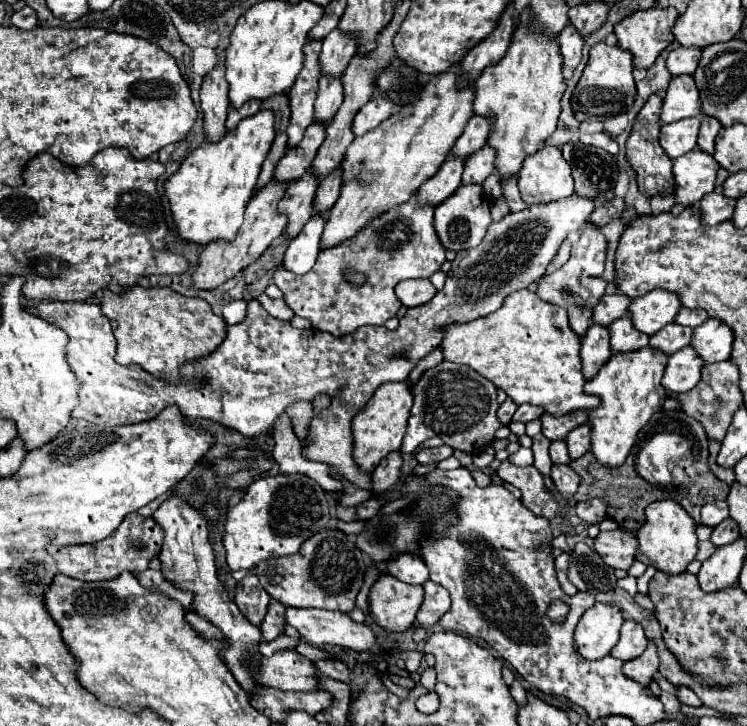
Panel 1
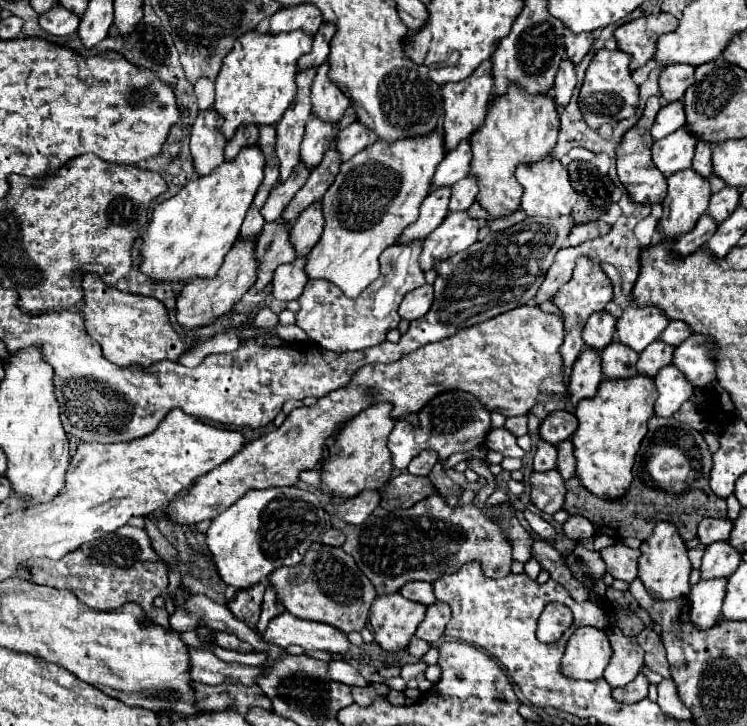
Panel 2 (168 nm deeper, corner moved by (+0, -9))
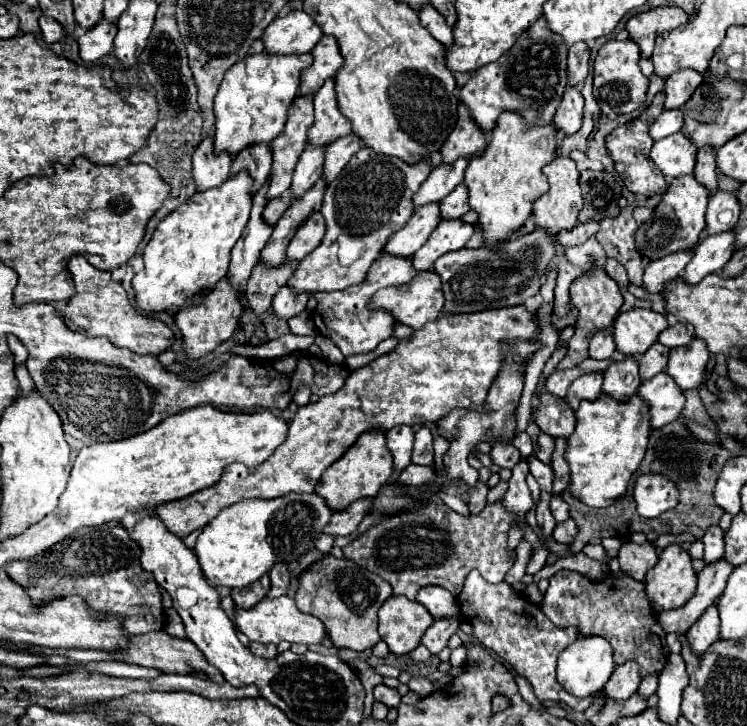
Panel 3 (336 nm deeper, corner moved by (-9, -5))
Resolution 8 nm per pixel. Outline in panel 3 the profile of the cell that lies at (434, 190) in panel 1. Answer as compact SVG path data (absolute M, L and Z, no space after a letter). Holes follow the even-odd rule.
M430 203L424 207L418 207L412 215L412 221L400 233L392 235L388 245L384 245L386 255L398 255L398 257L412 257L430 237L430 233L440 223L440 209L438 203Z

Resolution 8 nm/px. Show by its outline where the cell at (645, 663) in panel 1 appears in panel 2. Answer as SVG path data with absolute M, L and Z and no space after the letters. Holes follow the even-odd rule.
M639 673L629 685L613 689L613 697L621 703L637 703L647 697L647 689L649 689L649 679L643 673Z

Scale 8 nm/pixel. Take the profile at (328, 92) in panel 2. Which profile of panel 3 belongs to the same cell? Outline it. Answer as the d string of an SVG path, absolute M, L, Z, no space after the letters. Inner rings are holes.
M328 79L320 87L320 91L314 95L314 111L316 111L316 121L308 129L308 143L310 145L326 147L332 141L352 133L350 121L338 109L334 81Z

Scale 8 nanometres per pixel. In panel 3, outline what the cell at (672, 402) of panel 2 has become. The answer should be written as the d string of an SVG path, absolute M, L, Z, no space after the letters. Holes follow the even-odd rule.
M658 373L656 377L644 381L638 389L638 397L650 409L652 431L660 429L666 423L676 421L684 409L684 395L674 383L674 379L666 373Z

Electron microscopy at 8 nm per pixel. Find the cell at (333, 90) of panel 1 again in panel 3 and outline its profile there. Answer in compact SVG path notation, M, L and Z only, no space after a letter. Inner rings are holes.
M306 145L304 153L300 155L300 161L294 169L294 177L292 177L292 185L290 185L292 199L300 199L320 179L322 163L324 163L324 149Z

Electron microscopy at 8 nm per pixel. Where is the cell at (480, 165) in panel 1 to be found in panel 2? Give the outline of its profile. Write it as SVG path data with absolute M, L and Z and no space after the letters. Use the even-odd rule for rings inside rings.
M467 177L463 181L457 181L453 187L453 193L451 193L451 201L449 201L449 211L463 211L463 209L469 209L475 201L475 193L479 191L477 187L477 181L475 177Z

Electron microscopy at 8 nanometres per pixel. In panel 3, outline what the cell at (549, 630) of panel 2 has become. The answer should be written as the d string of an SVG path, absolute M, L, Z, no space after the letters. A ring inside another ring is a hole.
M558 571L550 577L550 587L540 609L556 627L575 627L584 636L600 636L610 641L614 663L636 661L640 665L640 677L658 675L670 655L666 633L658 623L658 615L648 605L644 583L622 573L608 573L602 581L590 581L576 571Z

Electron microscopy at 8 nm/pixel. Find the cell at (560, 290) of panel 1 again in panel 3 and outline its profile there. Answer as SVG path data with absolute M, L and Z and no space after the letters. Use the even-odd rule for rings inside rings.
M590 269L590 271L586 271L584 277L580 277L578 281L574 281L574 285L570 287L570 299L572 299L574 307L578 309L578 321L576 321L574 337L572 337L570 343L568 343L566 357L558 363L556 369L570 369L570 367L580 365L580 361L588 359L588 343L590 343L590 339L594 337L594 333L612 327L614 317L618 315L620 305L622 305L622 301L624 301L624 299L622 299L622 293L620 293L620 289L618 289L618 285L616 285L616 281L612 281L612 279L610 279L604 271L600 271L600 269Z

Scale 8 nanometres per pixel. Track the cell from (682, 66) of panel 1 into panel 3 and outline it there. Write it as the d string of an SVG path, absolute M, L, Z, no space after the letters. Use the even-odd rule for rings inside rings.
M680 69L680 71L672 73L666 79L664 109L680 109L680 107L684 107L684 103L692 97L692 93L696 91L696 87L700 83L702 83L702 75L692 71L692 69Z

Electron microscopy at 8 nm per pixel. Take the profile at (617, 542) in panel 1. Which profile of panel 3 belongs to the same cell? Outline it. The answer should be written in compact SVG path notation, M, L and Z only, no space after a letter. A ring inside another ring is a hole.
M624 543L618 551L618 561L620 561L620 569L622 573L626 573L628 577L636 579L636 581L644 581L648 569L652 569L656 565L656 549L652 547L652 543Z

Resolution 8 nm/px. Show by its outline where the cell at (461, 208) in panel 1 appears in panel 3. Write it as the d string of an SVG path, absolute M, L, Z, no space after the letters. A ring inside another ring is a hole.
M460 219L440 221L440 225L434 229L434 233L426 241L426 245L422 249L418 249L418 253L414 253L414 257L412 257L414 269L416 271L432 269L434 261L440 255L444 255L448 251L462 249L472 233L474 233L474 227L464 223L464 221L460 221Z

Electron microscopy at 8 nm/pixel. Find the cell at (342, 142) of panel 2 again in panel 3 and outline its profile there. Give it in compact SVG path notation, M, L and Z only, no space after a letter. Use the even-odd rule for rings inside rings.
M350 133L348 137L340 137L340 141L334 141L332 145L326 147L324 153L324 171L322 171L322 181L328 185L338 177L338 173L346 167L350 157L362 147L360 137L356 133Z

